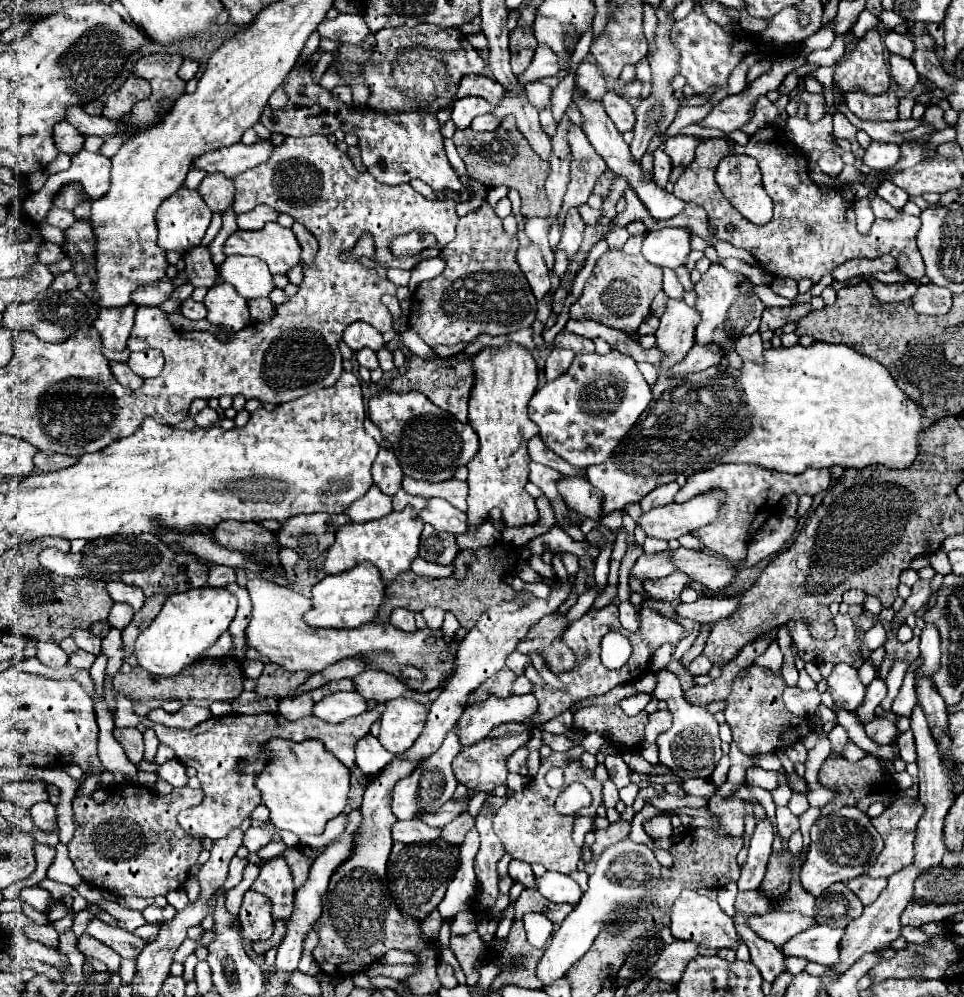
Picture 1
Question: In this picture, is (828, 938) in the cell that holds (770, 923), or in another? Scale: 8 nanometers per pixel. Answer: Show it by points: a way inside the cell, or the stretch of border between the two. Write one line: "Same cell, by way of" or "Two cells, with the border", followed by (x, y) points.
Two cells, with the border (780, 948), (787, 940), (791, 940), (797, 934), (810, 930), (813, 926), (817, 925)

